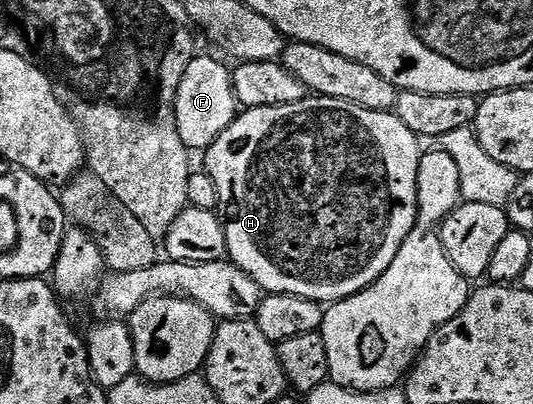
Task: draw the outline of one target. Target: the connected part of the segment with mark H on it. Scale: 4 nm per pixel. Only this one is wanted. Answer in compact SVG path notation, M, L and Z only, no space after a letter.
M309 96L297 104L277 104L273 108L244 109L236 113L235 119L213 140L213 144L205 151L207 157L206 174L217 184L219 209L223 220L225 240L227 241L227 258L235 263L241 272L249 275L267 294L288 294L301 296L320 304L339 302L342 298L361 292L366 286L372 286L393 264L393 256L405 244L405 236L415 227L419 215L419 185L417 184L417 168L421 153L420 139L415 137L405 124L393 112L369 112L369 108L361 108L357 104L349 104L349 100L321 98Z

